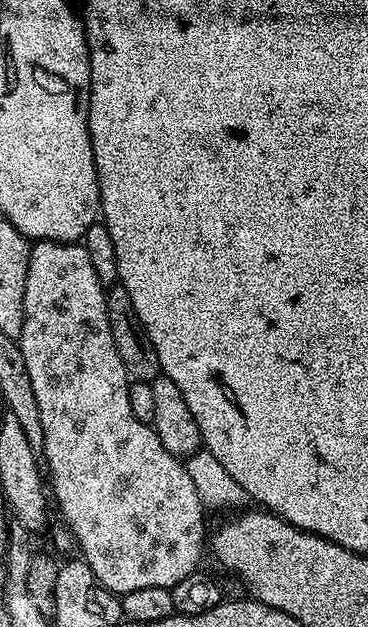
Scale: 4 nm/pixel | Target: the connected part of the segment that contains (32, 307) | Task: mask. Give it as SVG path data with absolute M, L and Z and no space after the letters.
M35 242L32 245L29 276L25 276L25 320L17 341L21 348L21 356L25 356L25 372L29 372L29 381L33 383L33 392L37 395L37 404L41 412L43 433L41 458L49 475L49 490L53 495L54 505L55 502L59 505L59 510L67 521L66 529L77 550L79 546L78 553L83 561L89 564L89 568L93 568L93 576L97 576L97 580L112 594L120 596L145 588L170 590L172 586L181 584L185 576L200 569L199 561L202 560L203 554L205 558L205 534L203 538L205 507L199 499L197 488L193 488L193 480L189 480L186 465L169 452L165 452L165 444L161 444L154 425L137 420L137 416L133 416L133 408L129 408L131 382L125 372L125 364L121 364L121 356L117 356L117 344L113 344L105 287L100 284L97 272L93 272L89 252L79 242Z

